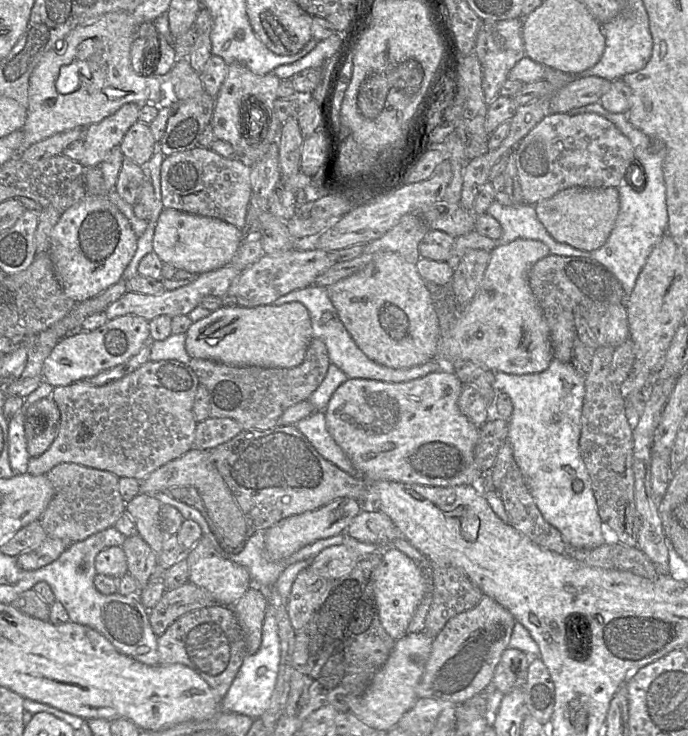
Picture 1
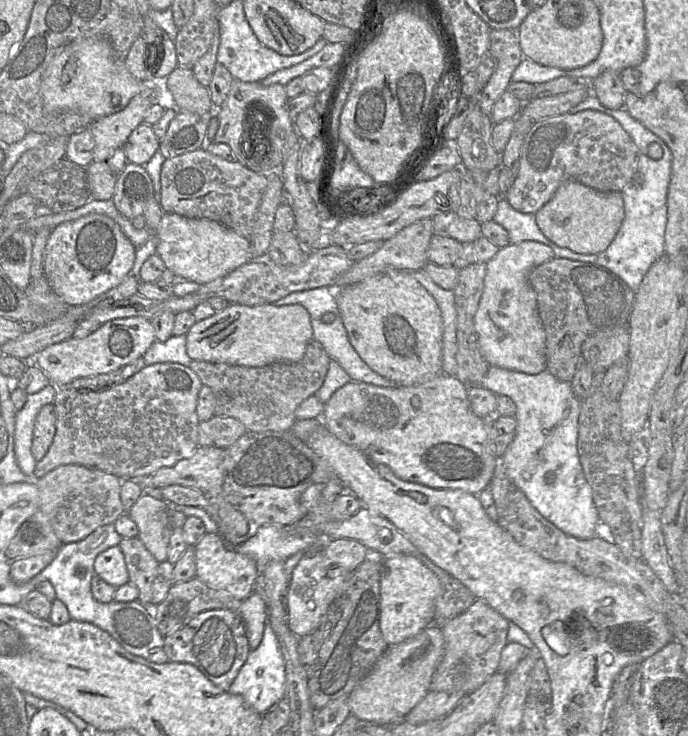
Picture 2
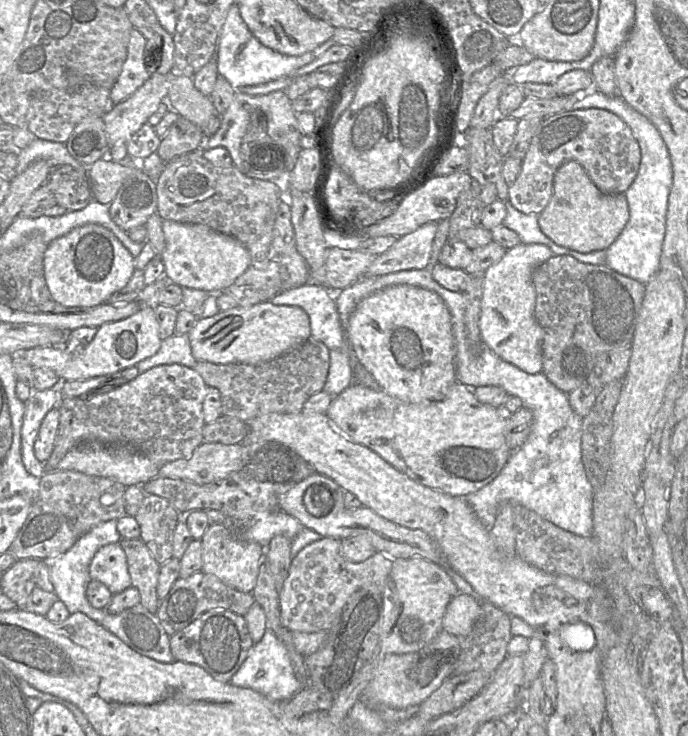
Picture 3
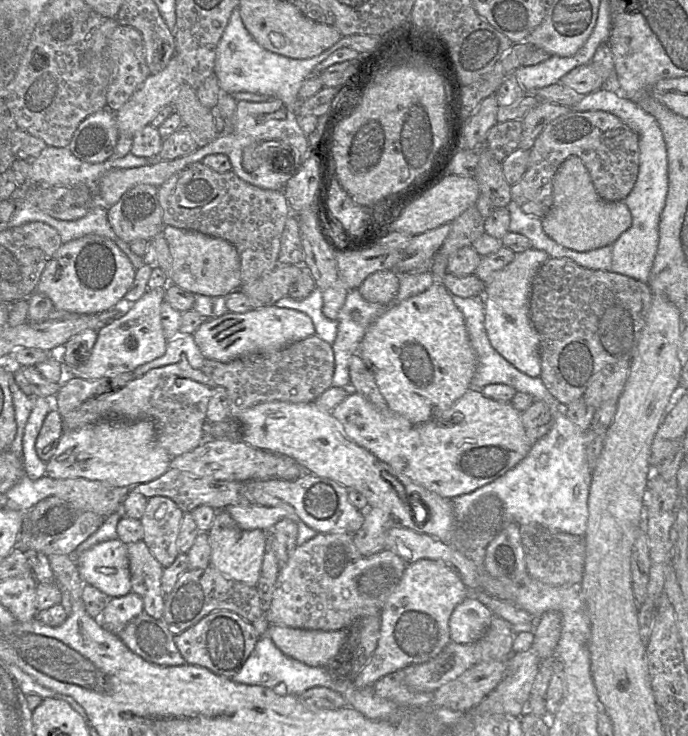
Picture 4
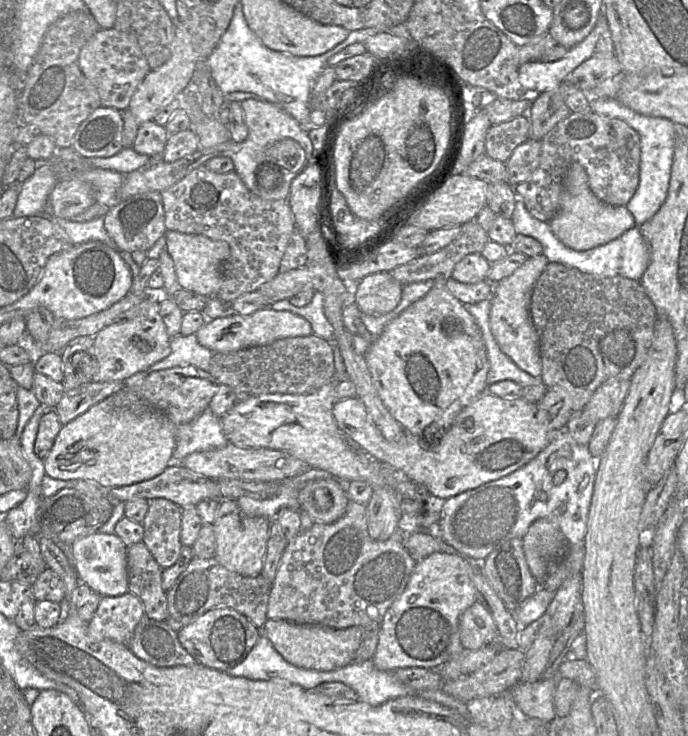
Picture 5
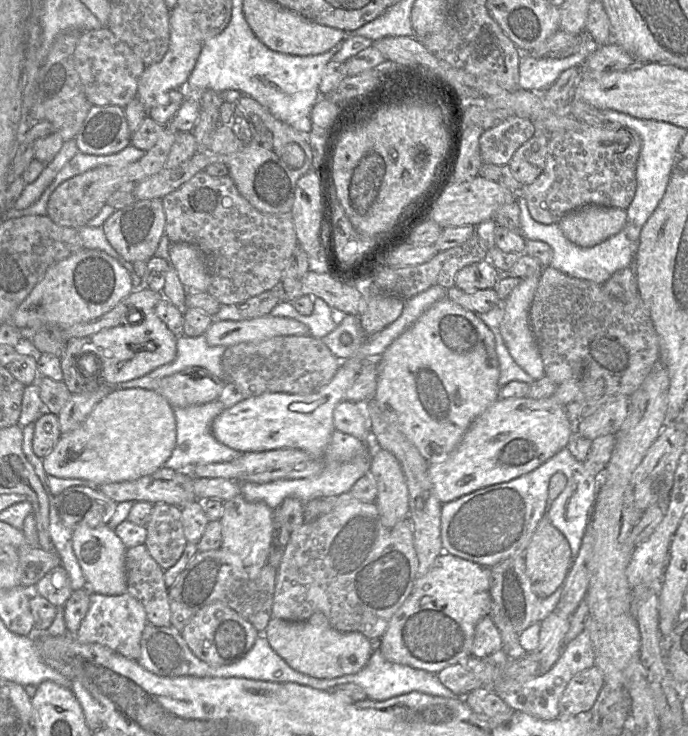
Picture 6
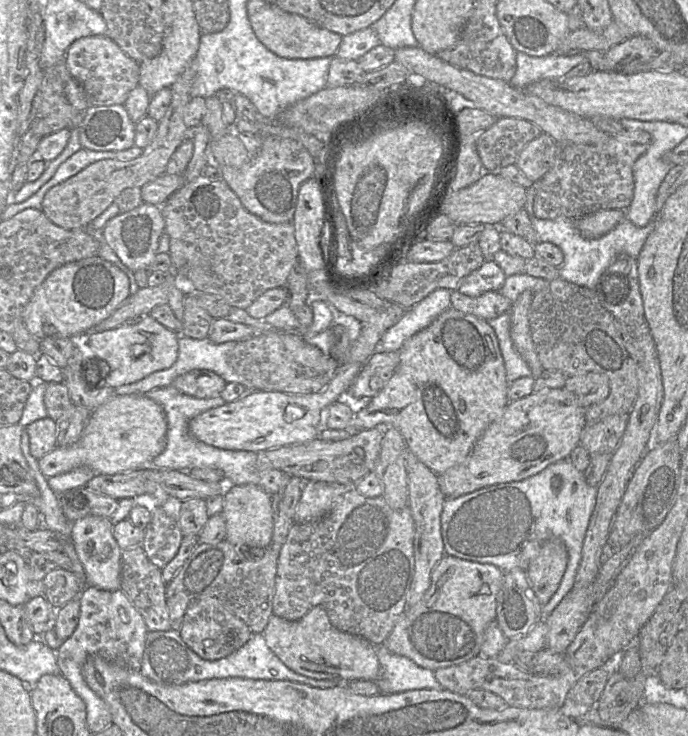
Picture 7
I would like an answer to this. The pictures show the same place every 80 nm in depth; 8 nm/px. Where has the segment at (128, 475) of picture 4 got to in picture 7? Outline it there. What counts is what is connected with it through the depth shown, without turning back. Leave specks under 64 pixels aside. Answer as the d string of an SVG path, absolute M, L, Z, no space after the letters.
M113 394L91 413L79 440L71 446L56 446L39 460L39 468L46 478L78 467L88 467L96 475L120 474L149 467L166 445L166 415L157 402L143 394Z

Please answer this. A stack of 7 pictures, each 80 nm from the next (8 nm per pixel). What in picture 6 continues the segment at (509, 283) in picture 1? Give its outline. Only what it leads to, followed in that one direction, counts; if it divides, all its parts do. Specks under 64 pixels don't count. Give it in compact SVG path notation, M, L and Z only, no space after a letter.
M540 275L522 278L521 282L502 301L503 317L500 323L500 333L513 360L534 380L545 375L544 365L539 353L535 336L530 325L530 307L538 287Z

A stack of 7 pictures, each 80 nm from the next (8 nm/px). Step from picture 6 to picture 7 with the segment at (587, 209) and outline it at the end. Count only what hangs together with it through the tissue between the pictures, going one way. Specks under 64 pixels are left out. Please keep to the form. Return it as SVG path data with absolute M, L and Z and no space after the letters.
M598 210L576 218L574 222L576 228L583 237L595 239L612 230L624 217L626 217L625 210Z

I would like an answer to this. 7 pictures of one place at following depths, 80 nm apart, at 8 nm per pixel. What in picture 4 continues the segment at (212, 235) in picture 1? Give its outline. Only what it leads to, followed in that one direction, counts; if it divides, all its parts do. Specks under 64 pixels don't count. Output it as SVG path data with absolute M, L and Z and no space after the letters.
M174 226L163 229L172 258L170 282L195 294L226 297L241 286L240 259L236 248L221 238Z

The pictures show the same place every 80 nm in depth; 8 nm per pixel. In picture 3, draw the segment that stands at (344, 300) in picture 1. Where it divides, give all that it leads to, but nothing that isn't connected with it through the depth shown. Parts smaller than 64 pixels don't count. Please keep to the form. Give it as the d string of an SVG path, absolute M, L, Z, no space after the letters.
M398 284L376 291L358 303L345 332L354 361L372 375L379 390L393 398L412 404L440 401L457 381L451 314L441 297L432 290Z

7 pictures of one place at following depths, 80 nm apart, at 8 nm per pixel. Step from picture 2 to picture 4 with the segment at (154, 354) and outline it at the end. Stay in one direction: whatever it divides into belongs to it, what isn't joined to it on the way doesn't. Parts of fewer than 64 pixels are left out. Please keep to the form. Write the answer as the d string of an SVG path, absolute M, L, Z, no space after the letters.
M179 334L168 340L164 355L138 366L132 373L134 378L139 378L151 369L181 361L187 361L192 368L200 369L204 360L205 357L195 343L193 334Z

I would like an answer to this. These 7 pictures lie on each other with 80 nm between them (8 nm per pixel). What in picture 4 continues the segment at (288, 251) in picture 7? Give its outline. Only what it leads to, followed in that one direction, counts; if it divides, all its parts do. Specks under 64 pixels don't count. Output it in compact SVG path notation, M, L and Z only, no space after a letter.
M200 161L171 176L157 191L164 226L194 230L221 238L236 248L240 259L241 285L255 281L278 265L281 235L290 213L283 190L262 189L242 180L233 171L219 173Z

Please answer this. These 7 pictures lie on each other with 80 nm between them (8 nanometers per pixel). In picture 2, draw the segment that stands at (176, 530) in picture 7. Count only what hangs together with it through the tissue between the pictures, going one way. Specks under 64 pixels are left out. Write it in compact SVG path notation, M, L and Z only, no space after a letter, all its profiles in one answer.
M143 494L127 513L138 527L138 538L155 559L167 561L172 527L169 523L170 505L163 499Z

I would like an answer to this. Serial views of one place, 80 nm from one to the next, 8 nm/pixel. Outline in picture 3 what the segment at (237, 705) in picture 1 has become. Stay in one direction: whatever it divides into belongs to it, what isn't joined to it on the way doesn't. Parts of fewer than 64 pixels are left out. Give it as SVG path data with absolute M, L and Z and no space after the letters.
M267 629L261 641L253 646L229 682L237 687L252 689L272 702L291 698L304 688L303 683L295 675L287 649L270 629Z

